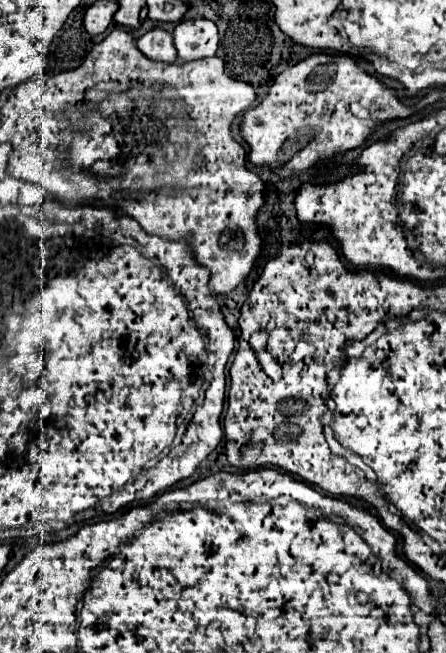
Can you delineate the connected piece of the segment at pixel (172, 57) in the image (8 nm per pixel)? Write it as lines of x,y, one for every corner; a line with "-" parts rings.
154,28
154,30
146,32
136,42
136,46
150,60
166,62
166,64
174,64
176,62
176,52
174,52
172,36
168,32
164,32
162,28

